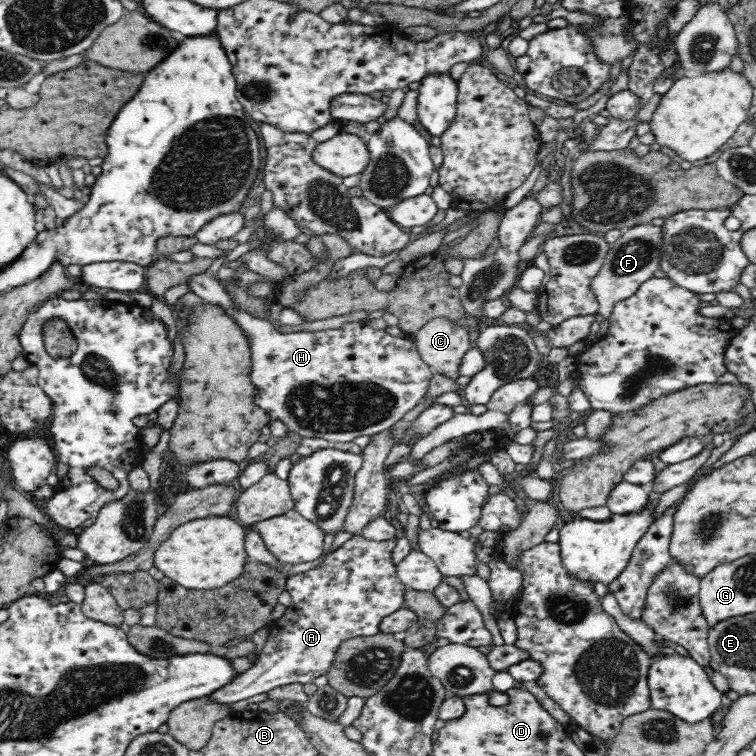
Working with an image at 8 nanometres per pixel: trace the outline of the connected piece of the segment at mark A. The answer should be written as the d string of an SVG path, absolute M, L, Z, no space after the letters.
M354 535L340 548L328 553L315 567L293 574L286 582L286 590L292 595L292 606L286 608L279 620L271 624L263 648L259 651L256 664L244 673L236 675L228 684L215 690L210 697L218 703L232 704L258 694L264 694L294 682L311 682L316 676L330 671L335 650L342 641L354 637L378 634L379 624L389 614L402 608L405 584L401 582L395 566L391 563L391 554L398 538L376 542L366 537Z

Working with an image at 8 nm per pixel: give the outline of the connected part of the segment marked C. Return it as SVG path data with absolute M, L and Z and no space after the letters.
M436 316L414 333L416 344L422 361L426 362L434 372L456 378L462 356L471 350L470 329L456 324L444 316Z

